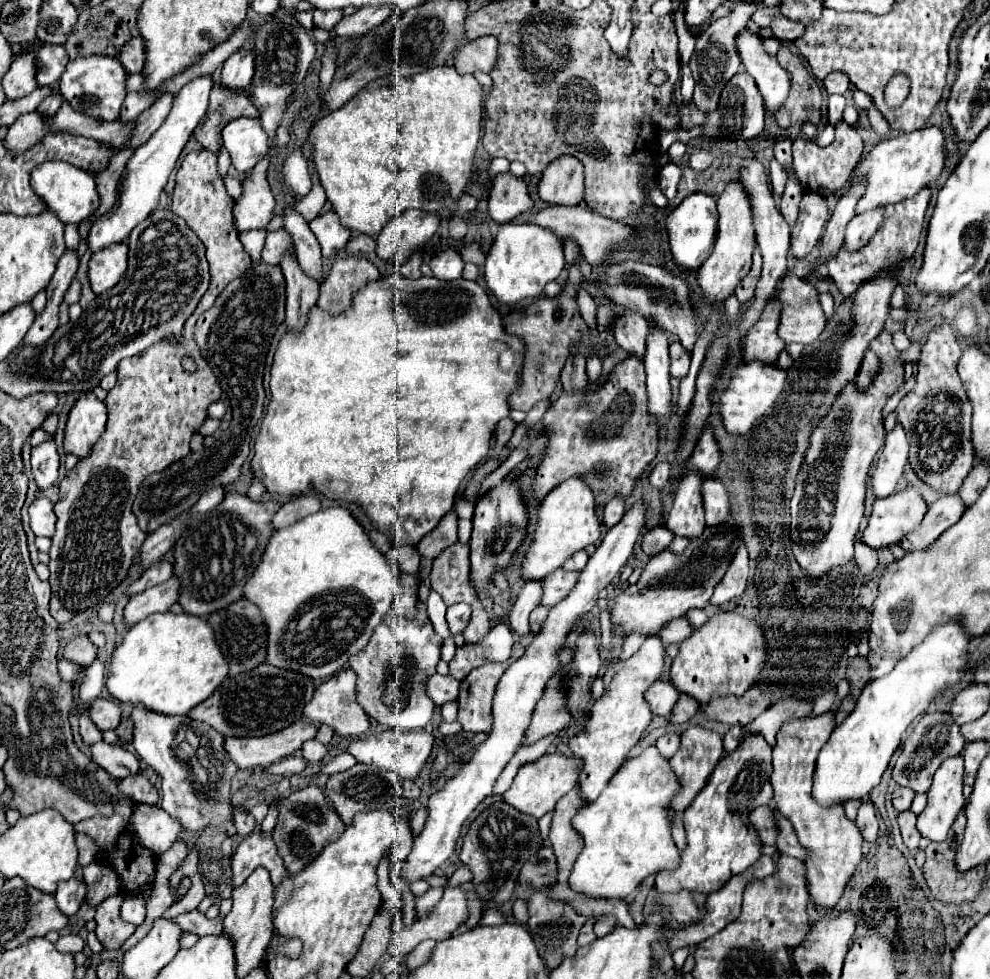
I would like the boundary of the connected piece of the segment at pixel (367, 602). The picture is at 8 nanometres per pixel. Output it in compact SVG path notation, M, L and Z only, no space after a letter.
M341 505L325 507L275 531L273 541L269 541L269 547L265 549L265 557L261 557L257 571L253 571L253 579L249 579L249 587L245 587L245 597L261 607L261 615L265 615L269 627L267 663L301 671L313 679L331 677L341 671L347 665L347 659L369 643L373 629L381 623L393 601L403 597L399 577L399 569L389 563L373 545L363 525Z

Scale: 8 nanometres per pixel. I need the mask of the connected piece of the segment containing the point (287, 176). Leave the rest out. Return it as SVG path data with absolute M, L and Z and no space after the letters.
M299 149L291 151L291 155L285 159L285 163L281 167L281 179L283 179L285 187L289 187L295 195L305 197L309 193L311 179L307 173L307 163L301 157Z

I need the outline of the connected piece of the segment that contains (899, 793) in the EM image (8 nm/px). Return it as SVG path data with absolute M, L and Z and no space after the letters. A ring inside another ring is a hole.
M897 787L895 793L893 793L893 805L895 805L895 809L897 809L897 811L909 809L913 797L915 797L915 793L913 793L909 787Z

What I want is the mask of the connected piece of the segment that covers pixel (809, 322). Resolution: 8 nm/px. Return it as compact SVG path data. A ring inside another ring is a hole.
M787 273L779 289L775 297L781 299L783 309L777 333L785 343L811 345L827 323L819 303L819 291L811 281L799 279L795 273Z

